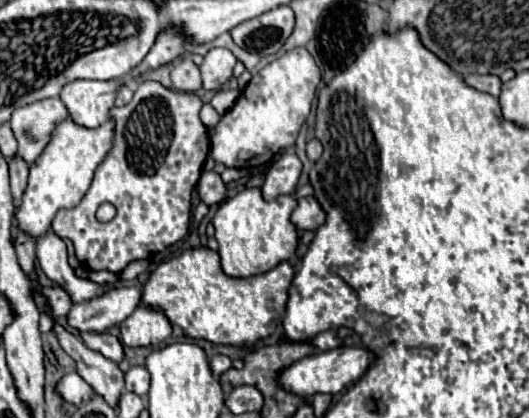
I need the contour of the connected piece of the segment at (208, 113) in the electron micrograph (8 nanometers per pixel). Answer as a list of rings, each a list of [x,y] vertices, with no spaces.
[[[206,103],[206,105],[202,107],[202,111],[200,111],[200,119],[202,119],[202,123],[204,123],[206,127],[216,127],[222,117],[220,117],[220,113],[216,113],[216,109],[212,109],[210,103]]]

